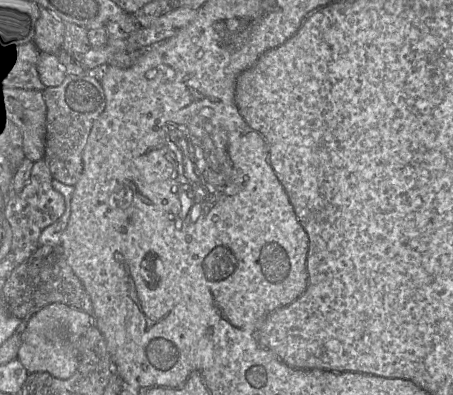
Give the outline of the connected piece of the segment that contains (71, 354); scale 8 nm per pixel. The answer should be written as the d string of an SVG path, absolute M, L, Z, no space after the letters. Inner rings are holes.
M62 303L46 305L26 321L16 358L28 373L47 372L59 379L70 378L79 365L78 344L92 324L92 317L80 309Z

